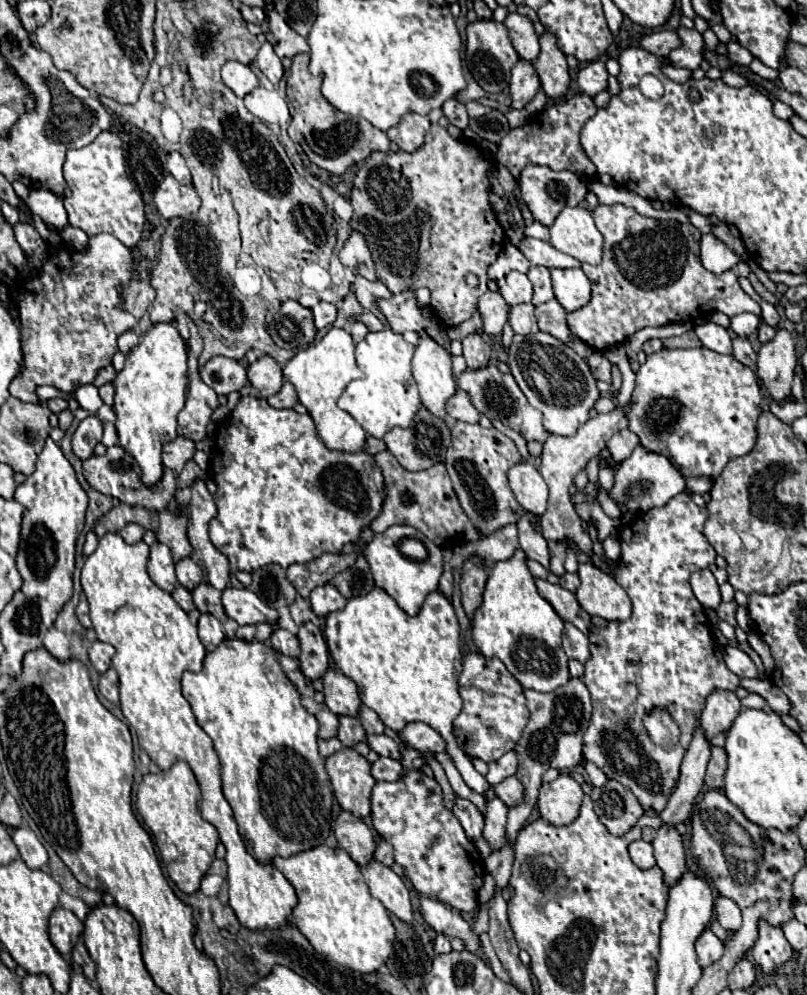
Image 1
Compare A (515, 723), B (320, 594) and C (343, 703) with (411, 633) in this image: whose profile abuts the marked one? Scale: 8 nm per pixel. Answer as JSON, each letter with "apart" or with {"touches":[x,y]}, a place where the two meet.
{"A":{"touches":[460,710]},"B":{"touches":[336,610]},"C":{"touches":[350,680]}}

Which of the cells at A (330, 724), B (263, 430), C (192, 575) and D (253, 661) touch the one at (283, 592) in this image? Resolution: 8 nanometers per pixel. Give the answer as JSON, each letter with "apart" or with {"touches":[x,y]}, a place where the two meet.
{"A":"apart","B":{"touches":[269,564]},"C":"apart","D":"apart"}

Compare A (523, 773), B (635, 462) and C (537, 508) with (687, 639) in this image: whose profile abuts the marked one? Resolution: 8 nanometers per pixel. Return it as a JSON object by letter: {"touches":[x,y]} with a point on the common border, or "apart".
{"A":{"touches":[590,717]},"B":{"touches":[661,505]},"C":"apart"}

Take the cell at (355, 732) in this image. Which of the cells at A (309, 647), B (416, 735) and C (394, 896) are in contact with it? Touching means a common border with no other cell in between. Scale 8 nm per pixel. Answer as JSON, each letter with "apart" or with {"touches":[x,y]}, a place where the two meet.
{"A":"apart","B":"apart","C":"apart"}

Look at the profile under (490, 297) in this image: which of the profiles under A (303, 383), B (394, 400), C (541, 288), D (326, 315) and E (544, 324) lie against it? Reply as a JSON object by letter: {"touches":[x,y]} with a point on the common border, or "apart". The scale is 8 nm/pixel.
{"A":"apart","B":"apart","C":"apart","D":"apart","E":"apart"}

